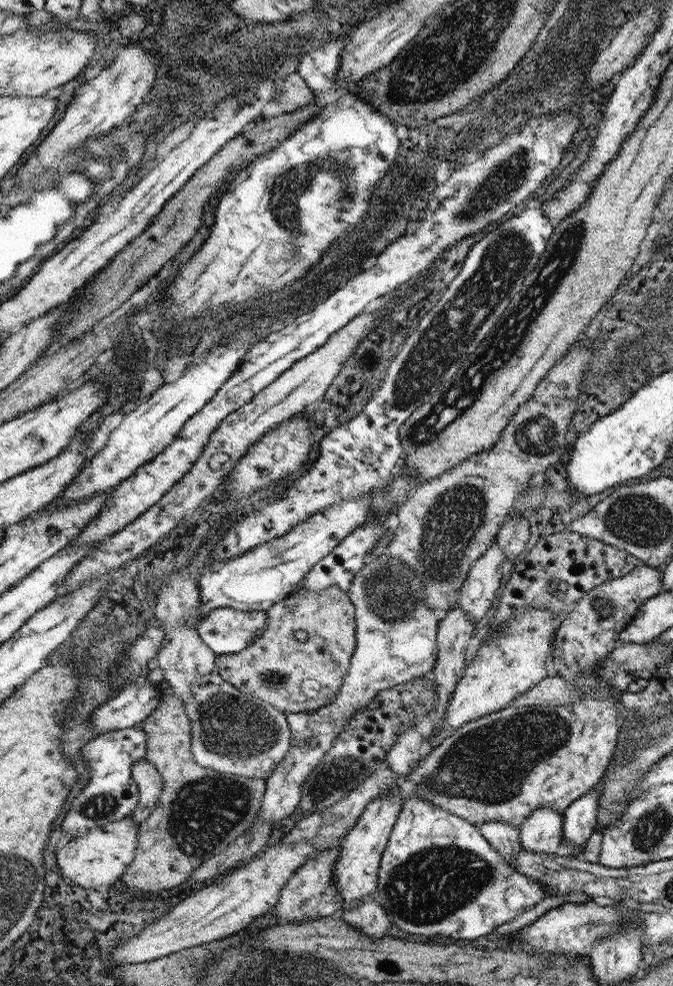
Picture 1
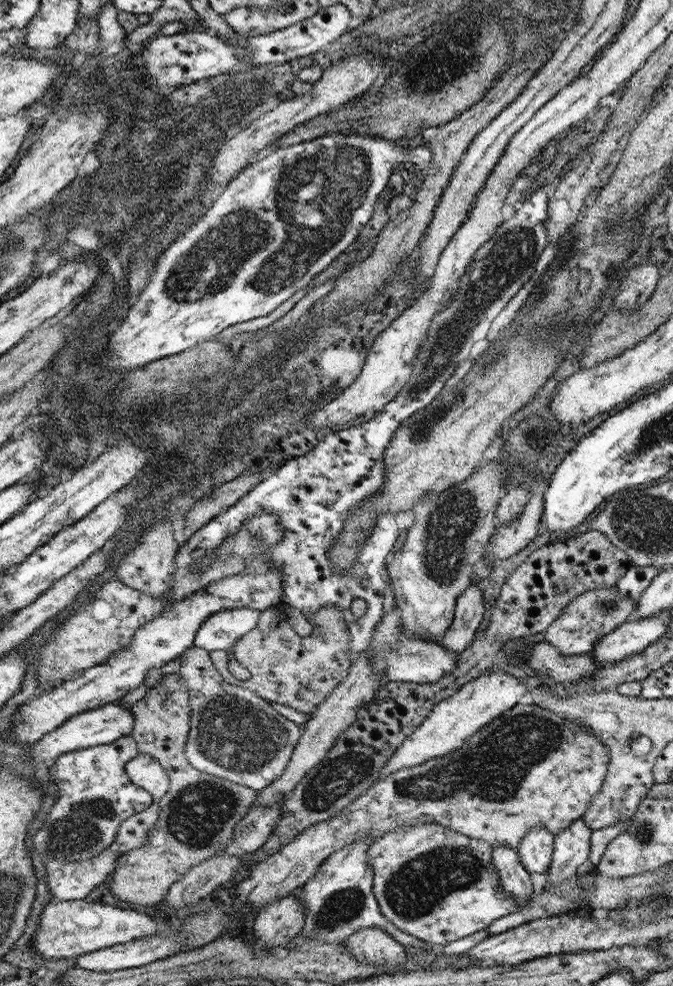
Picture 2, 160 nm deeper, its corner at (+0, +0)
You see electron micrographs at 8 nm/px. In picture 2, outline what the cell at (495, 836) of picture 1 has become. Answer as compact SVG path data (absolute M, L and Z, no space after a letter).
M499 844L493 848L492 857L502 888L513 896L518 910L527 906L533 896L532 881L530 873L520 862L517 849Z

